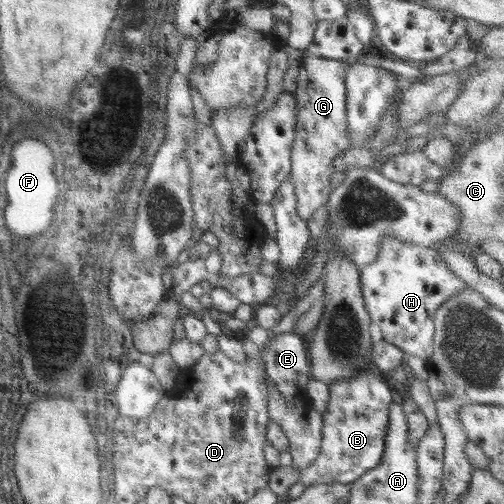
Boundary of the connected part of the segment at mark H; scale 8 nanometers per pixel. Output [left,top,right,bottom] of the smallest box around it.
[360,234,467,362]

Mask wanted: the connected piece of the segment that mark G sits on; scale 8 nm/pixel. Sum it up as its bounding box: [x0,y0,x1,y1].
[291,56,352,220]

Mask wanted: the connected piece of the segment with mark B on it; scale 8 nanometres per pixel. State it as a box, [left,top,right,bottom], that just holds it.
[268,367,393,496]

